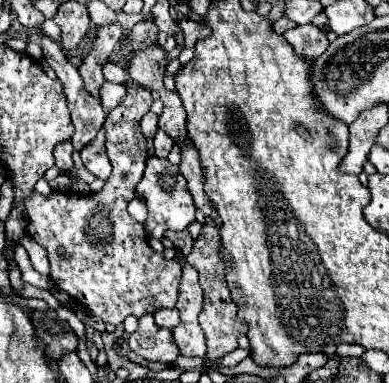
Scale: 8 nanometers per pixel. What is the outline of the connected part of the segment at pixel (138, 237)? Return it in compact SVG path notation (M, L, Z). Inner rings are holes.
M129 83L125 99L107 113L103 129L107 133L107 155L111 159L113 173L105 181L105 187L99 193L91 193L88 197L71 191L53 191L49 195L41 195L33 191L29 199L25 199L25 211L29 217L27 233L41 247L47 249L49 263L51 263L51 279L55 281L55 285L65 293L69 293L71 297L75 297L77 301L85 303L93 315L101 317L105 323L111 323L111 325L119 325L127 315L141 317L145 313L155 313L161 307L175 307L177 293L179 293L181 265L175 259L165 261L163 255L155 253L149 247L149 239L145 235L143 223L135 221L127 213L127 205L135 197L135 185L141 181L141 175L145 171L147 139L141 135L139 121L149 111L151 103L153 103L153 97L145 87L137 83ZM59 247L65 249L65 259L57 253Z

